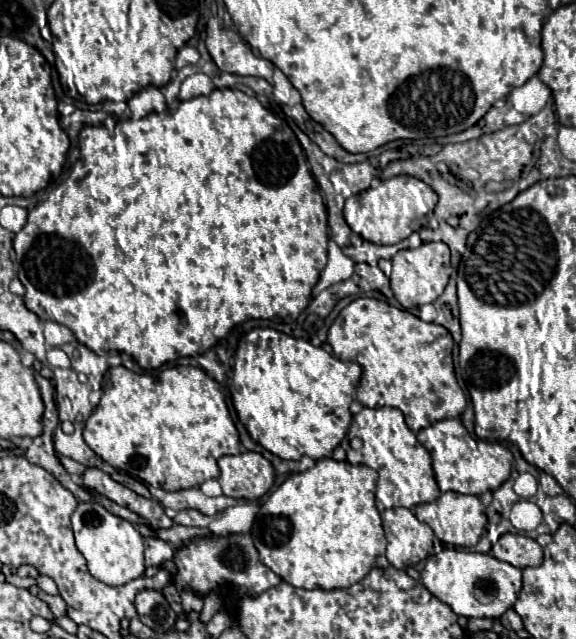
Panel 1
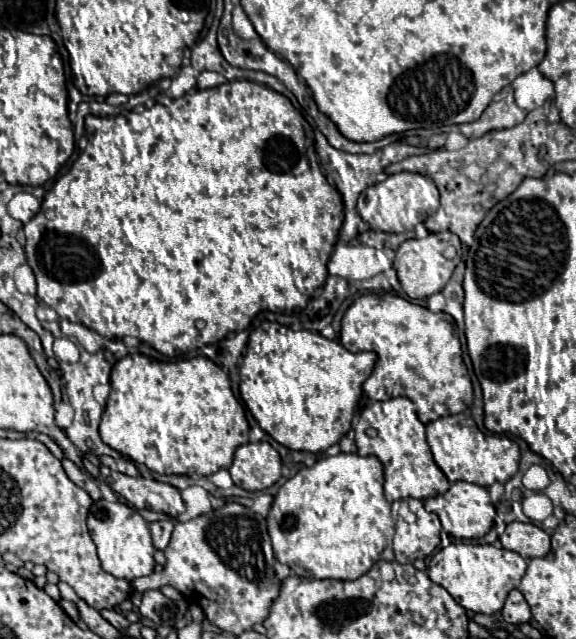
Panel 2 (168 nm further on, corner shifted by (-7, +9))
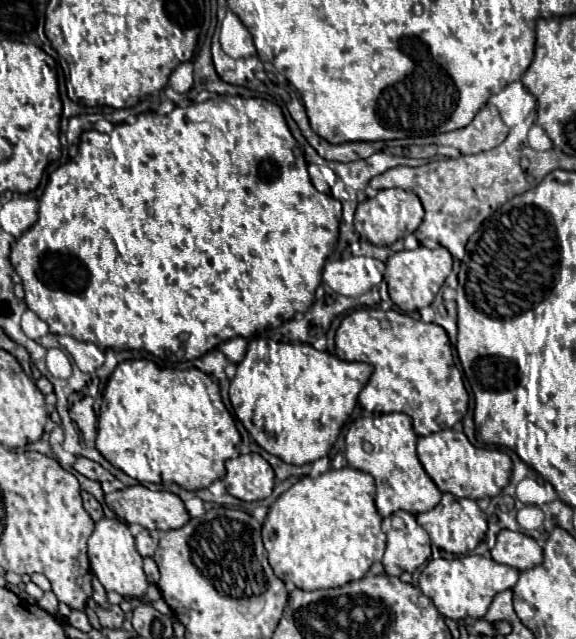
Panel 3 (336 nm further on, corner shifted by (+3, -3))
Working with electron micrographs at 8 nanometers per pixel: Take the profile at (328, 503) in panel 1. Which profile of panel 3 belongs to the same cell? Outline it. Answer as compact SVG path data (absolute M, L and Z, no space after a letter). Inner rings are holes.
M341 468L327 470L317 478L305 476L285 494L281 494L269 508L269 514L263 522L263 544L275 576L301 590L335 588L363 578L369 572L371 564L383 558L386 548L386 534L381 530L381 516L375 508L373 494L369 492L375 492L373 476L361 470Z

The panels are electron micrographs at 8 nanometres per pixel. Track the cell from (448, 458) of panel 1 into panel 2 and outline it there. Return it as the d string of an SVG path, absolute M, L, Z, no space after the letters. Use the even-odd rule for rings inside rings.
M453 414L427 424L427 442L437 466L449 482L465 480L489 488L493 482L505 484L519 466L519 446L501 434L483 434L471 416Z

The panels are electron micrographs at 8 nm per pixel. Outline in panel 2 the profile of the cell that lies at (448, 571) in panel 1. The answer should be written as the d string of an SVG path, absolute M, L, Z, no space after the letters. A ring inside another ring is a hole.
M449 544L433 554L429 562L429 578L443 586L457 604L467 610L495 614L503 608L507 594L519 586L527 562L511 550L495 548L493 544Z

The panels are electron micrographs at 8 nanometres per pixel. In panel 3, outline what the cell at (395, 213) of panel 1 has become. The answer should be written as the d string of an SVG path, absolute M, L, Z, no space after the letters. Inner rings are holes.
M389 188L381 190L375 198L369 198L357 206L355 212L355 230L361 238L377 246L389 246L407 234L413 234L423 220L423 206L413 192L403 188Z

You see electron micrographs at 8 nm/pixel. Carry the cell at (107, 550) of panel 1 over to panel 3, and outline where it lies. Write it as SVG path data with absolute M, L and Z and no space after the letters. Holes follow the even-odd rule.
M103 518L103 520L95 522L95 530L89 538L89 562L107 592L115 590L123 598L145 596L149 582L143 572L143 558L135 550L135 538L131 536L125 522L121 522L117 518L113 518L113 520Z

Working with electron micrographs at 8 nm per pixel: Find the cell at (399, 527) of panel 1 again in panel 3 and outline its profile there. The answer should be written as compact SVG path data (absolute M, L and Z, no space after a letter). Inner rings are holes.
M397 512L403 518L405 528L395 530L391 518L383 518L383 532L387 534L387 550L383 556L385 574L401 576L403 572L415 572L423 562L431 558L429 534L417 524L415 516L409 512Z

